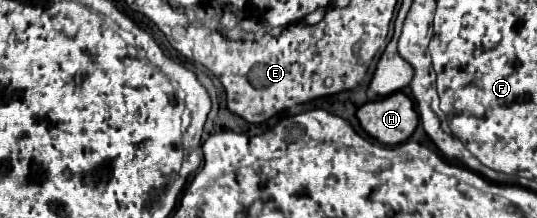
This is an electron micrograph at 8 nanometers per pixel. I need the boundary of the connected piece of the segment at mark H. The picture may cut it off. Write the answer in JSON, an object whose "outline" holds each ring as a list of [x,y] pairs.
{"outline":[[[403,92],[363,104],[357,110],[357,118],[369,136],[389,146],[405,142],[419,124],[413,102]]]}

